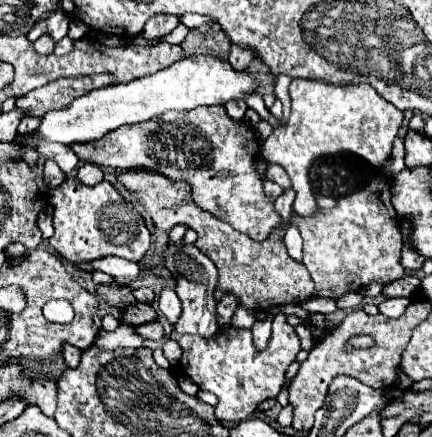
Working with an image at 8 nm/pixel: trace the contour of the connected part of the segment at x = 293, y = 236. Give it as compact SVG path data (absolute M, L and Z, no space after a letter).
M289 225L287 233L285 233L285 245L287 245L289 255L302 263L303 239L301 233L297 233L297 229L293 229L293 225Z

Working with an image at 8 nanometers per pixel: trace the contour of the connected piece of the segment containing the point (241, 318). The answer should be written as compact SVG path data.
M237 307L235 315L233 315L233 325L241 327L241 329L251 329L253 327L253 321L255 321L255 313L245 311L243 307Z

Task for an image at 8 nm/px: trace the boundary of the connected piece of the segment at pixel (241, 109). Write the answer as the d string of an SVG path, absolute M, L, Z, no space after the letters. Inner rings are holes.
M239 100L229 101L229 103L225 105L227 114L236 121L243 121L245 118L245 112L248 109L248 106L243 103L245 102Z

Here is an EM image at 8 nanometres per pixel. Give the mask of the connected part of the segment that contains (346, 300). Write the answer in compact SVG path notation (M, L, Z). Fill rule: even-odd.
M347 293L345 297L337 299L337 305L339 305L341 309L355 309L355 307L359 307L361 303L363 303L363 293Z

